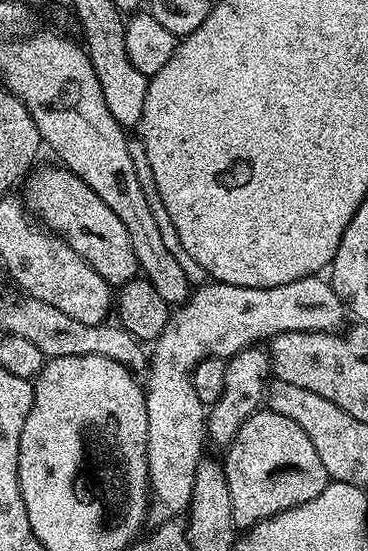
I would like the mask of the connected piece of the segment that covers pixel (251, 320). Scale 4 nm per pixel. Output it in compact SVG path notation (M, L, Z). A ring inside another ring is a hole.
M309 274L289 284L273 288L247 288L215 282L197 287L185 304L169 315L166 330L150 348L150 363L146 368L146 410L148 411L148 479L150 481L150 516L156 522L172 522L191 509L194 494L194 474L205 455L206 405L194 394L192 372L196 364L211 356L231 358L244 348L259 345L260 340L275 338L281 332L334 332L345 327L346 305L327 279Z

